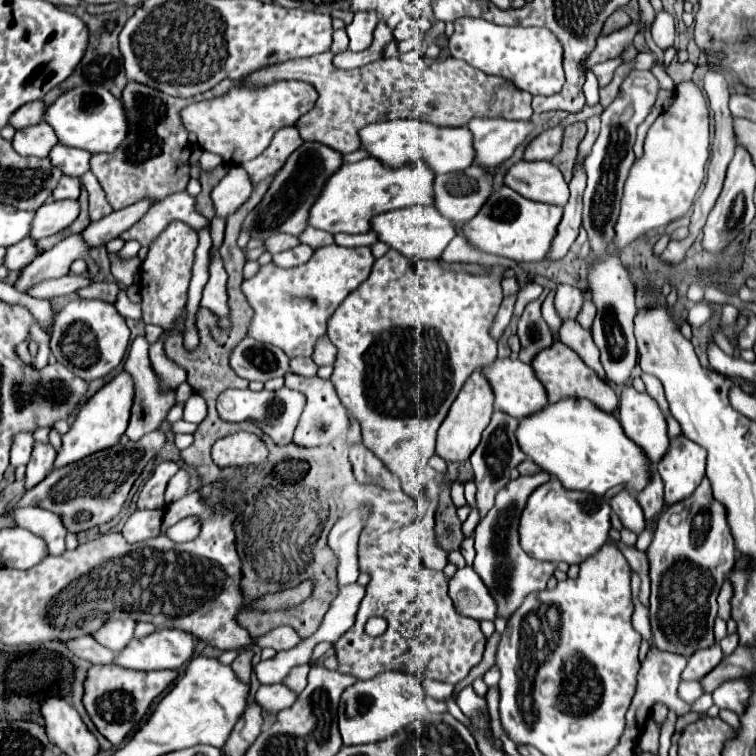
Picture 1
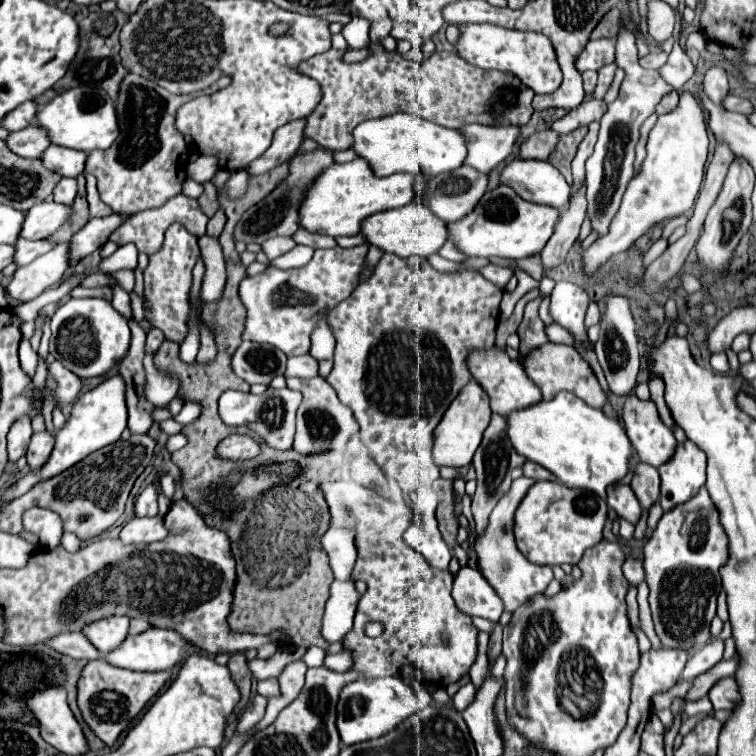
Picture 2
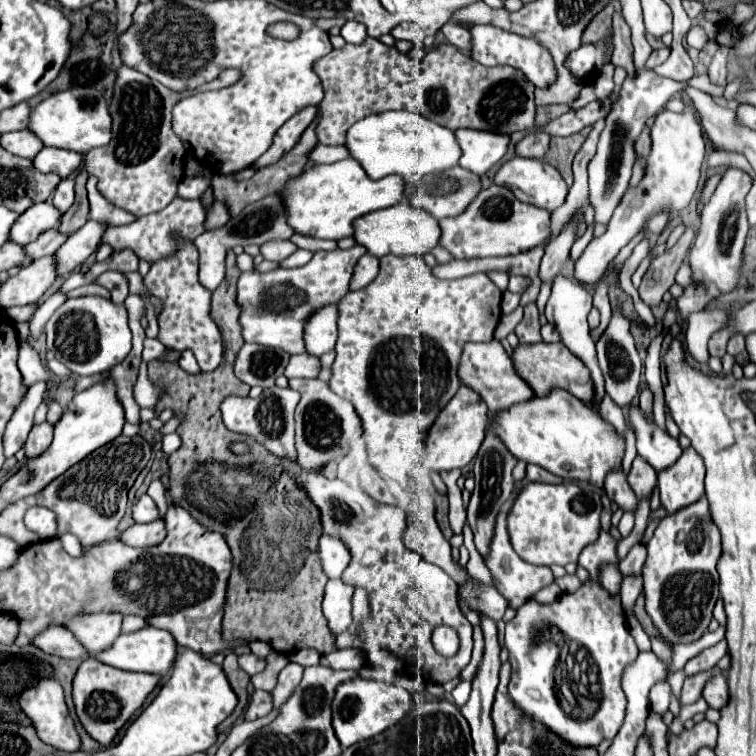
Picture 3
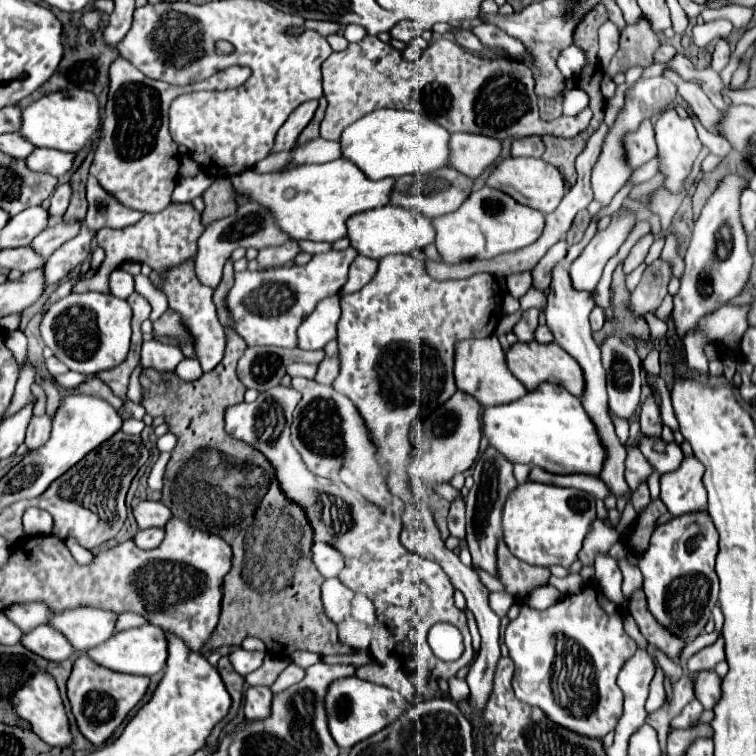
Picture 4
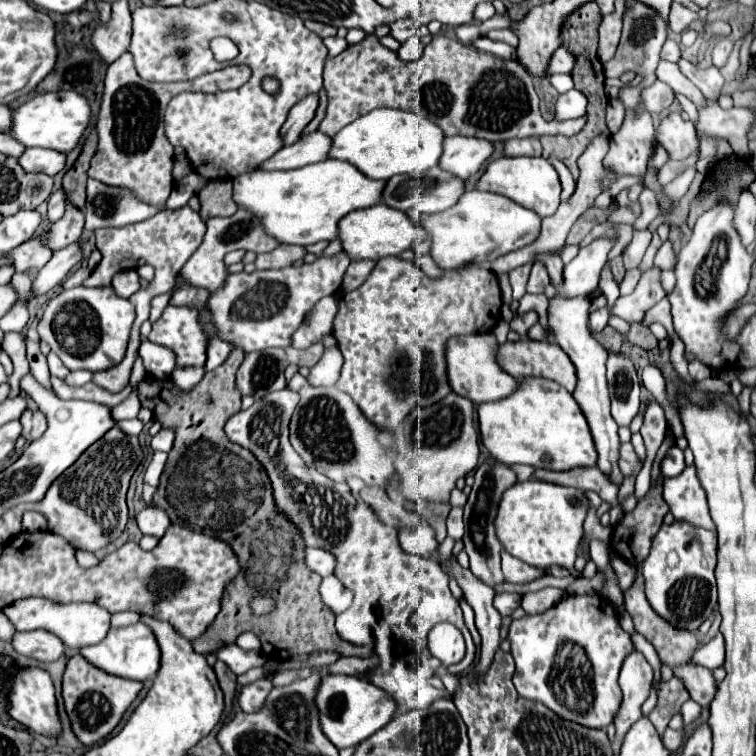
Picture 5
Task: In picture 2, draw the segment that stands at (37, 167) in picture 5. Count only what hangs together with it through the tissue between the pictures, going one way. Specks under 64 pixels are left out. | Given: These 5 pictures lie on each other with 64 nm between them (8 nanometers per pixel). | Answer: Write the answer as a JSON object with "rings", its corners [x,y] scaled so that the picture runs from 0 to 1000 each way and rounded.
{"rings":[[[66,193],[58,204],[56,204],[56,214],[63,225],[77,228],[79,233],[93,233],[101,235],[103,230],[111,228],[114,222],[114,201],[103,201],[95,196],[77,196],[77,193]]]}

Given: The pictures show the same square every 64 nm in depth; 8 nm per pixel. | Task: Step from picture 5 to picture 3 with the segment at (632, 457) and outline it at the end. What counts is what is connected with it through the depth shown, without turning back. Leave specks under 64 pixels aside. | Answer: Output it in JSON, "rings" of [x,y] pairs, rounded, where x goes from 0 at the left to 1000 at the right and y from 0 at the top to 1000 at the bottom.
{"rings":[[[841,603],[839,614],[836,614],[836,622],[833,622],[833,630],[831,630],[831,640],[841,651],[841,656],[847,661],[852,661],[852,659],[862,656],[862,651],[870,640],[870,627],[854,608]]]}

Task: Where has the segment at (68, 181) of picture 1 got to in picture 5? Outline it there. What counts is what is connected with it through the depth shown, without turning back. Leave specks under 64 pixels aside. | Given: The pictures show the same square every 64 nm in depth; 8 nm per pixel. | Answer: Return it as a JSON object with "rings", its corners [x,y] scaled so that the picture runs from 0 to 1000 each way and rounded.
{"rings":[[[74,251],[63,265],[63,283],[61,286],[63,286],[66,294],[74,294],[85,286],[85,280],[87,280],[87,275],[79,272],[79,251]]]}

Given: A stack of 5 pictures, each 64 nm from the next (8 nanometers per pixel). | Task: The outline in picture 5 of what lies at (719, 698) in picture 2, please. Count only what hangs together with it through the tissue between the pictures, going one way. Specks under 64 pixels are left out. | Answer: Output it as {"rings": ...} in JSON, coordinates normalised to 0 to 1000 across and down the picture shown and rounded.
{"rings":[[[905,878],[905,881],[892,884],[892,894],[902,897],[902,902],[907,905],[915,926],[921,926],[929,937],[939,934],[939,929],[947,921],[947,910],[950,910],[947,899],[942,894],[942,886],[929,884],[929,881]]]}

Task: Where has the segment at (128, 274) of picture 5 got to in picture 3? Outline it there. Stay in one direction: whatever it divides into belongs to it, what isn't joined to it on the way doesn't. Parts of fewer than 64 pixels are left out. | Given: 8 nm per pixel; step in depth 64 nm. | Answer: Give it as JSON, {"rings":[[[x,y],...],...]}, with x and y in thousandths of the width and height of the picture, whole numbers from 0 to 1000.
{"rings":[[[138,360],[124,370],[124,376],[143,381],[151,402],[164,402],[167,392],[169,392],[169,373],[161,360]]]}

